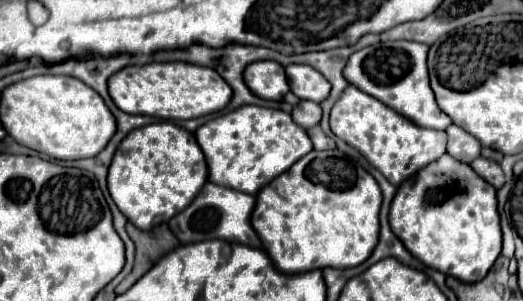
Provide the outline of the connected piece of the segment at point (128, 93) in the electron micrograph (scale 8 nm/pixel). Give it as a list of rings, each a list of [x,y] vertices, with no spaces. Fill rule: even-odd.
[[[148,63],[124,67],[110,77],[108,91],[122,111],[150,115],[166,121],[212,115],[222,111],[232,97],[232,89],[218,71],[192,63]]]

